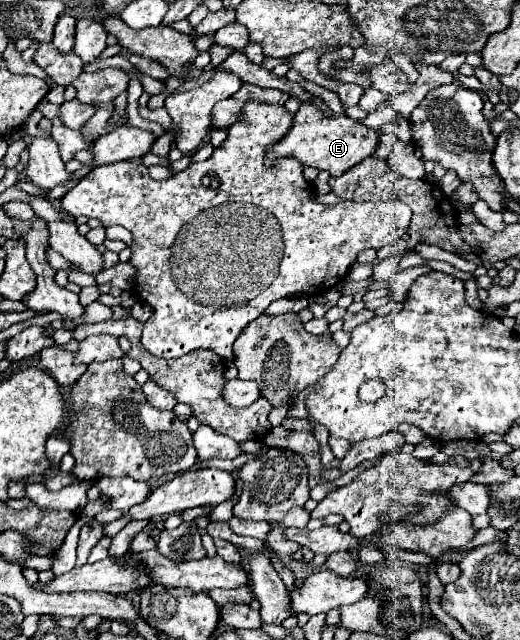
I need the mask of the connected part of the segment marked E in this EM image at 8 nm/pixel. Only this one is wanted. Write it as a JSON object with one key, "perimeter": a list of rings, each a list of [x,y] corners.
{"perimeter":[[[312,103],[300,105],[298,113],[294,115],[292,129],[276,143],[266,149],[264,163],[270,167],[280,157],[294,157],[302,165],[310,165],[322,171],[328,171],[332,177],[340,177],[350,167],[358,165],[362,159],[370,157],[376,151],[378,131],[368,129],[366,125],[350,119],[350,117],[324,117],[318,107]]]}

